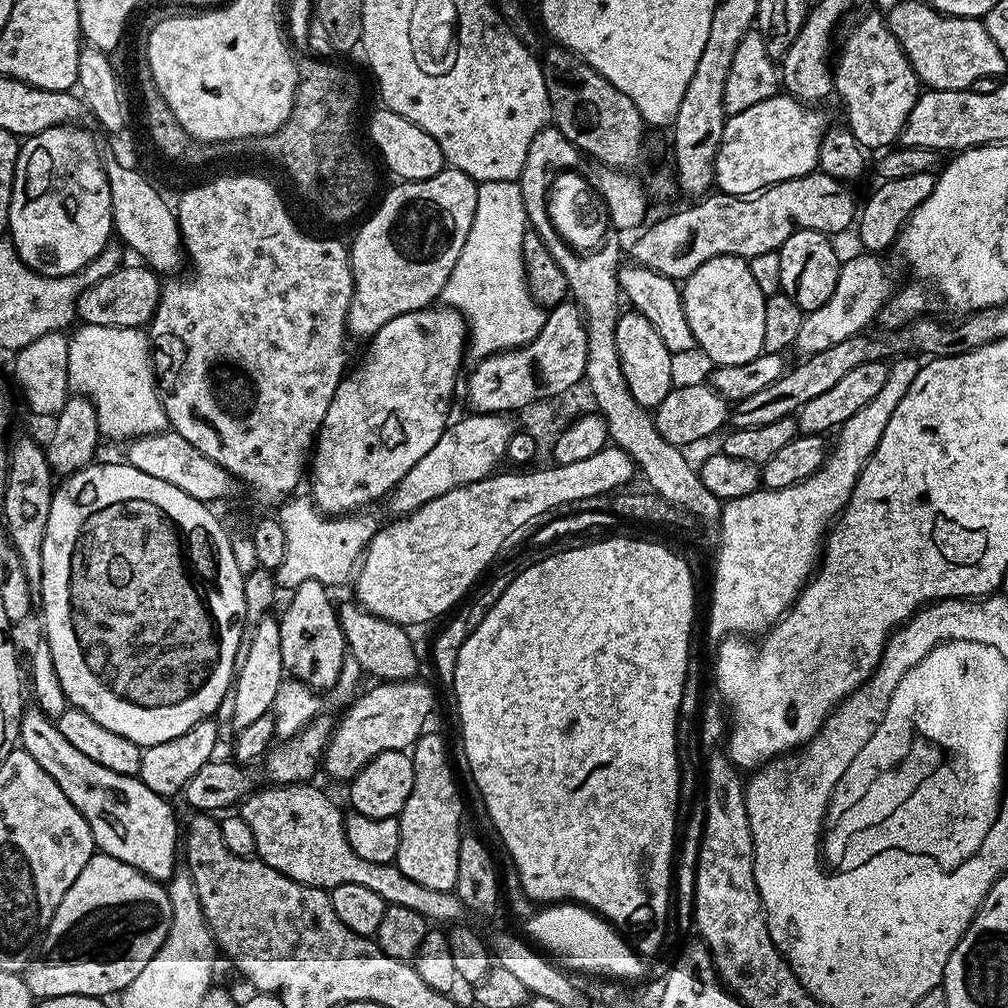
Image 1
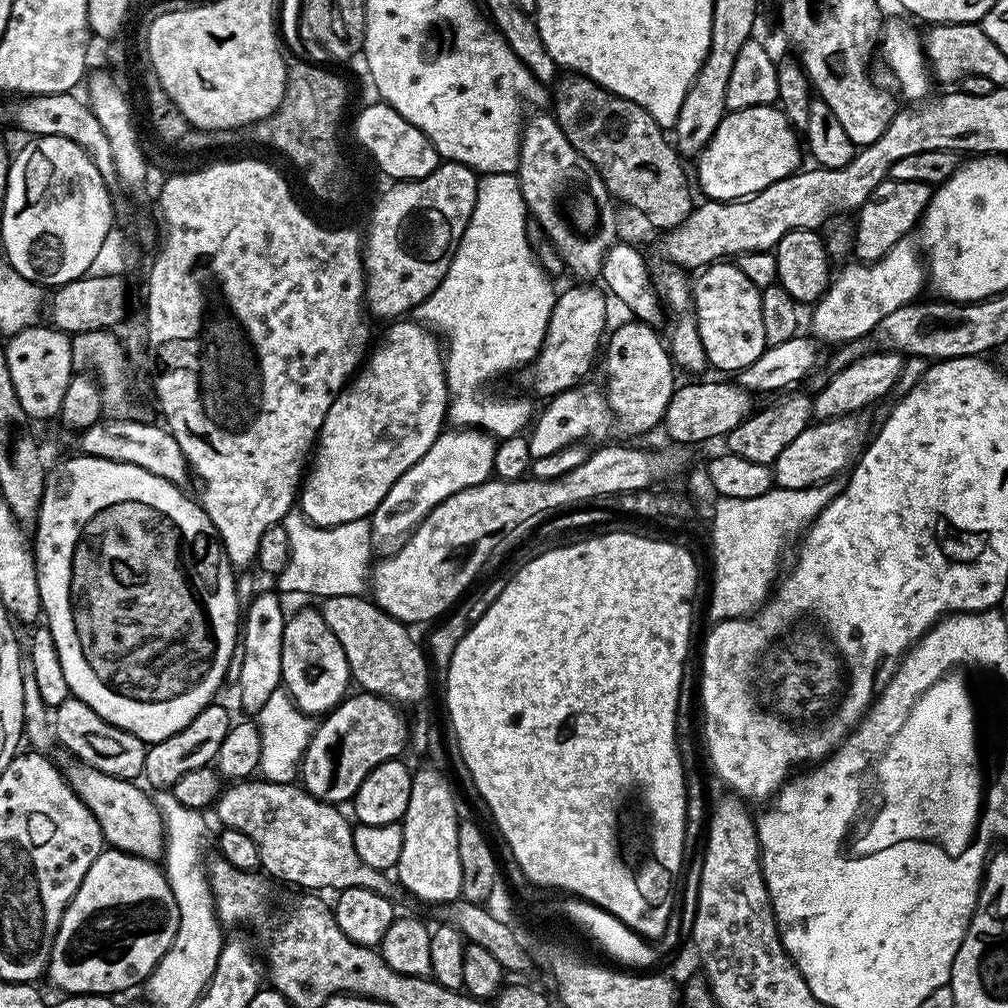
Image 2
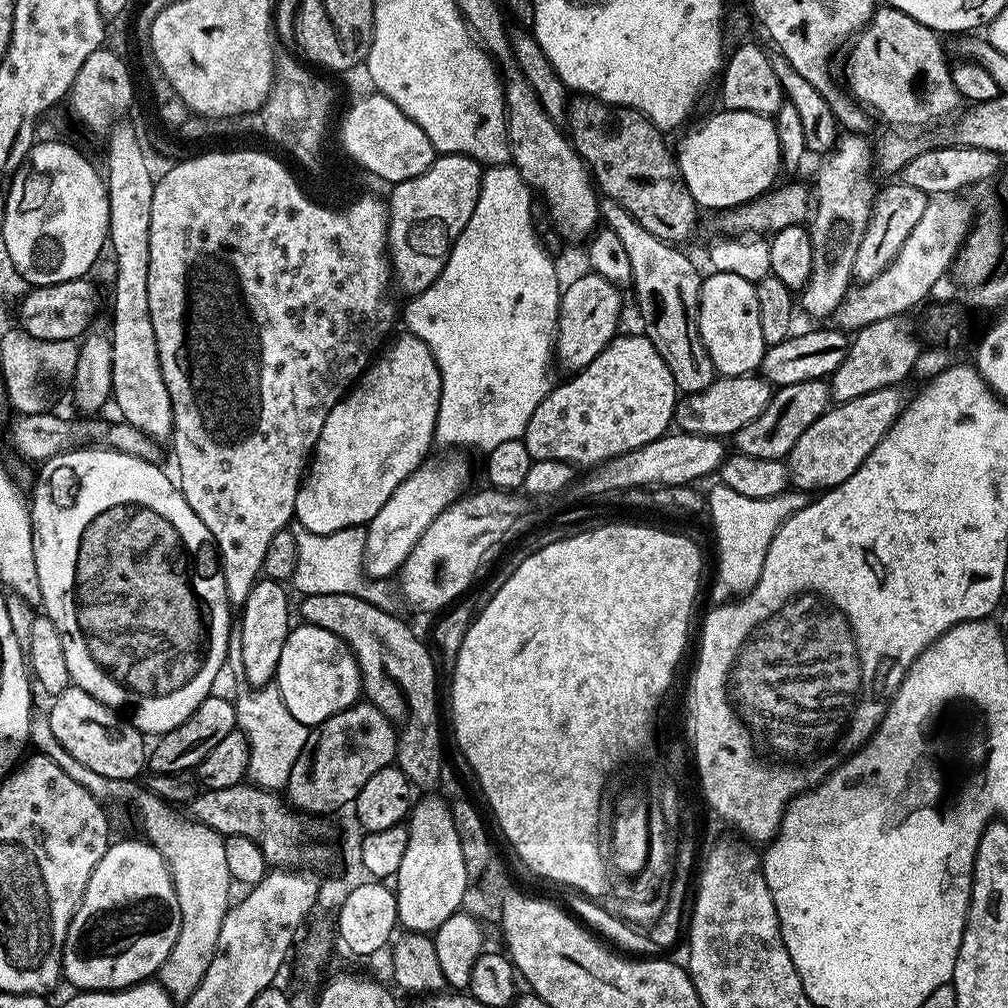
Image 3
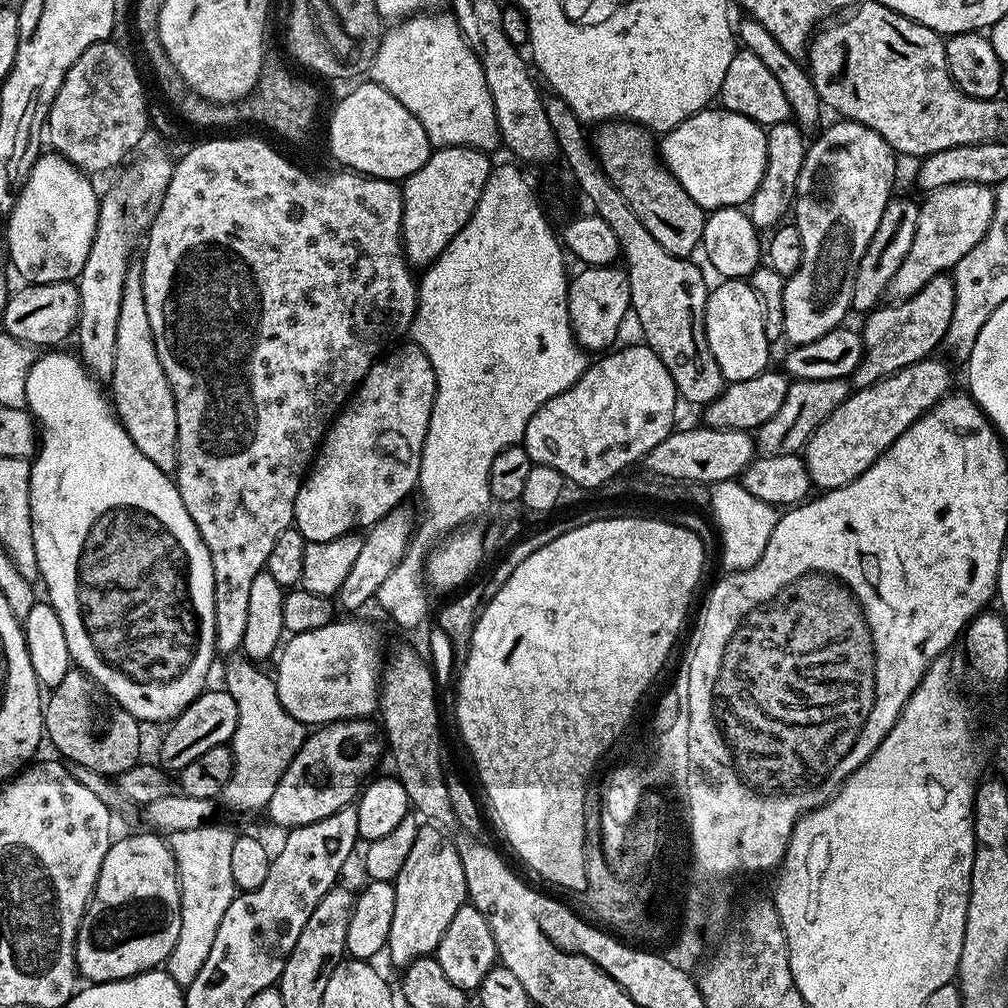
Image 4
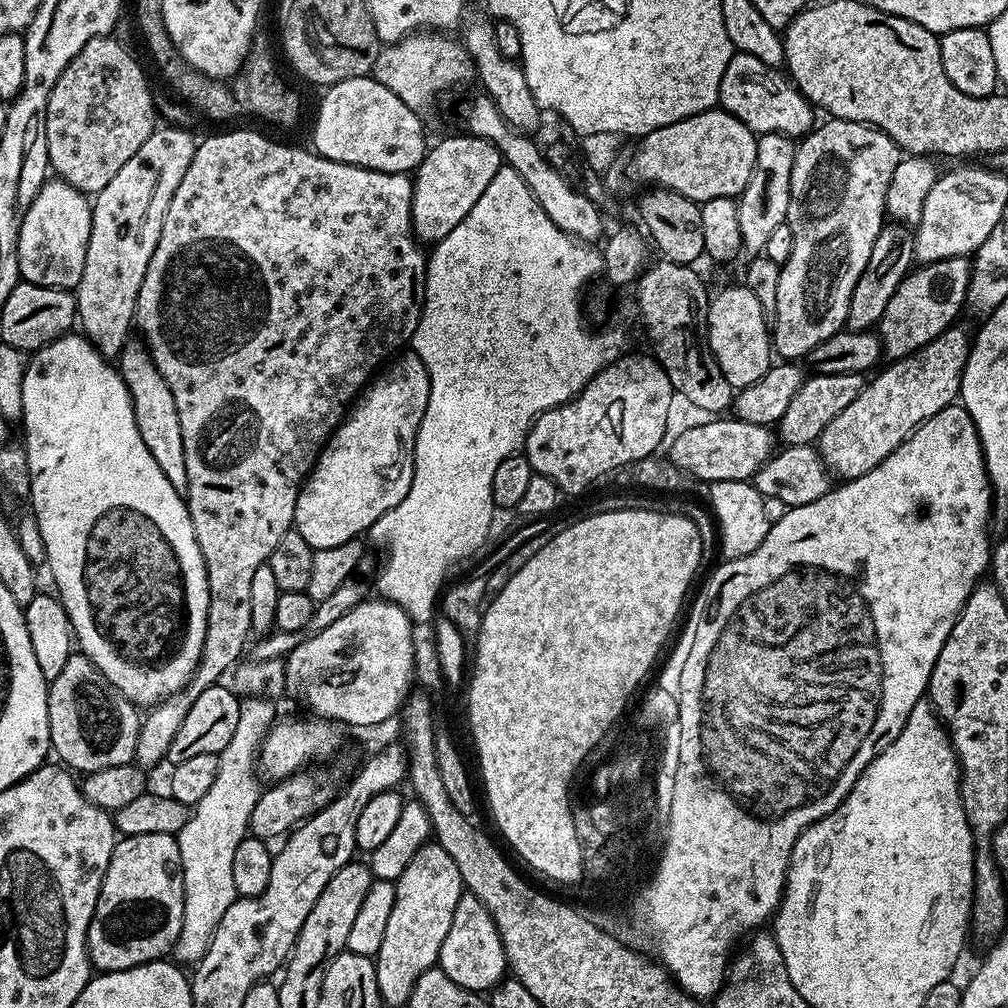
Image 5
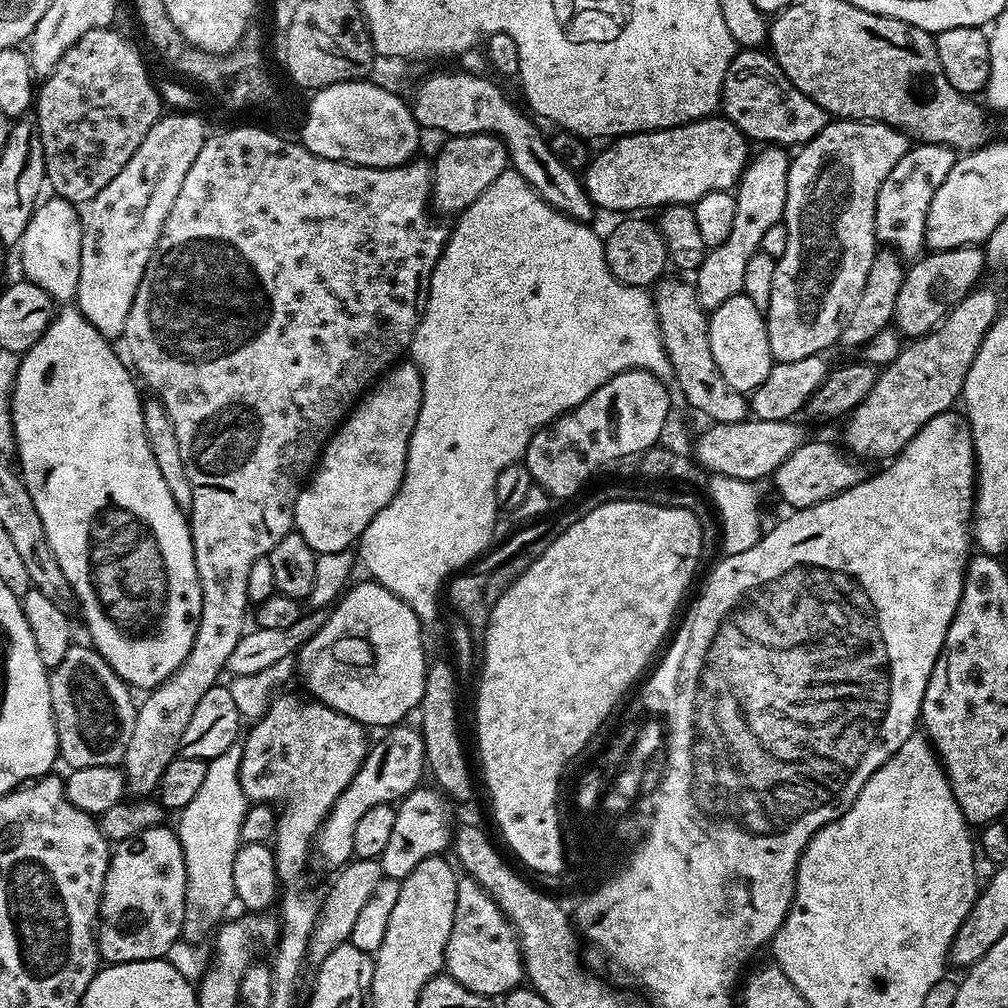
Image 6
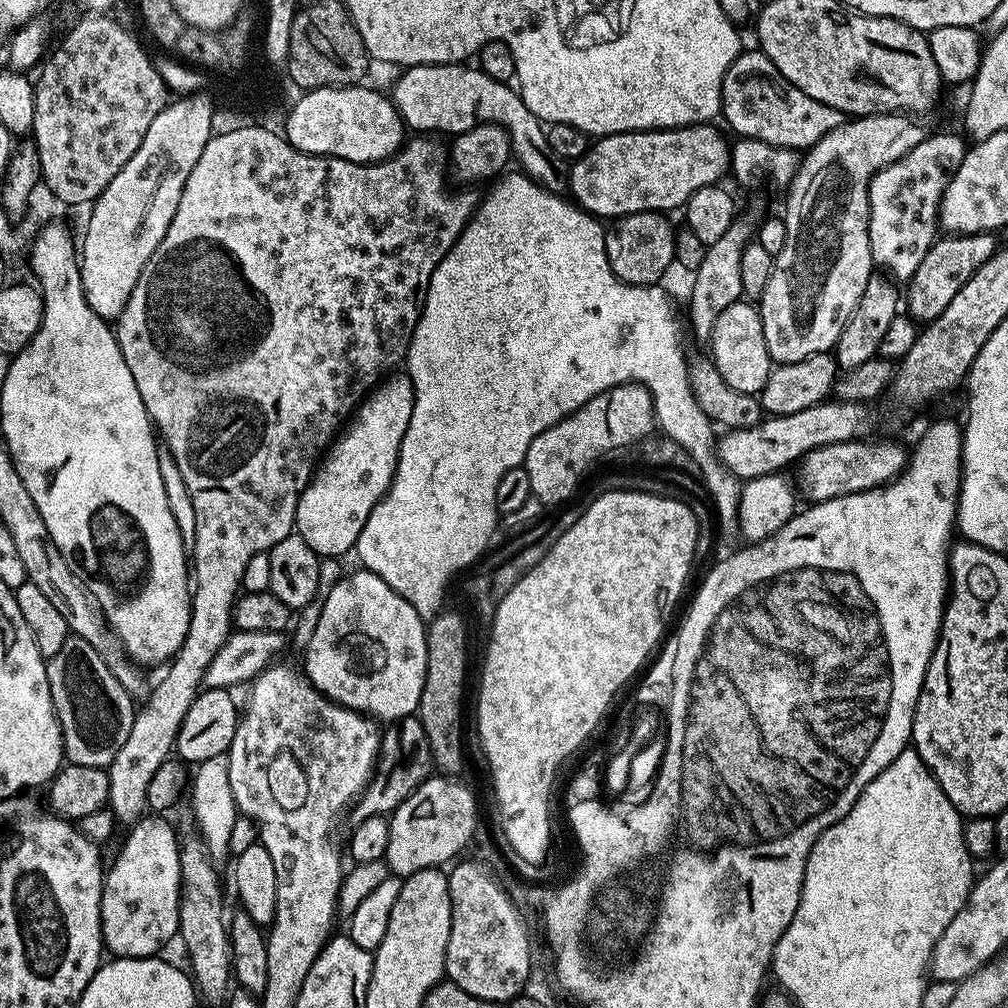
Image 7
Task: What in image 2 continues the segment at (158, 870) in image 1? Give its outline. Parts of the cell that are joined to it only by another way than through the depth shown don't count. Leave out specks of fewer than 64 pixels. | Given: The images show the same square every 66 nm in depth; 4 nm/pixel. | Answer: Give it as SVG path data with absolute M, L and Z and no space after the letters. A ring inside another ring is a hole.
M80 761L72 762L68 768L65 767L64 773L68 784L82 798L83 804L98 818L99 828L111 847L153 862L163 855L164 822L147 791L138 788L140 786L133 781L102 774Z

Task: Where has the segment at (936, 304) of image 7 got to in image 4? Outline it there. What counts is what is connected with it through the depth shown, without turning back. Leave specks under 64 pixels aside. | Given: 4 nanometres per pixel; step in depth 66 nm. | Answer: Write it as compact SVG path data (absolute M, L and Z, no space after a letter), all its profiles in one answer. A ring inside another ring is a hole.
M941 274L926 282L918 294L899 302L877 306L863 317L864 356L852 372L850 384L853 389L869 388L882 378L902 370L919 360L927 360L932 352L944 343L944 335L954 314L954 282L951 275Z

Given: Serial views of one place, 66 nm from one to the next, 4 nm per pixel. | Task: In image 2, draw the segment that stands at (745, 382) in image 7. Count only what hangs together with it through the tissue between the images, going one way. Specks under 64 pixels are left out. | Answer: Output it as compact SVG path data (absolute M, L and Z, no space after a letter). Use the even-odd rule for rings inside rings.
M736 262L709 264L697 276L700 277L695 277L692 286L692 307L696 309L696 325L708 363L713 369L720 371L717 373L739 374L746 366L750 366L750 362L754 362L754 358L761 356L766 347L766 334L762 331L761 289L756 288L754 282L746 278L746 274L742 274L739 263Z

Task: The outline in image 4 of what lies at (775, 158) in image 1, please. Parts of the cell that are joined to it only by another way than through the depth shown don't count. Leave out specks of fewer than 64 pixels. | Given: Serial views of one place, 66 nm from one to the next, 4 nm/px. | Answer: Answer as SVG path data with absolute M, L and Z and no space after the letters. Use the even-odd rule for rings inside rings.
M709 106L674 126L663 137L658 151L665 164L682 182L682 190L705 210L747 205L766 170L766 131L737 112Z

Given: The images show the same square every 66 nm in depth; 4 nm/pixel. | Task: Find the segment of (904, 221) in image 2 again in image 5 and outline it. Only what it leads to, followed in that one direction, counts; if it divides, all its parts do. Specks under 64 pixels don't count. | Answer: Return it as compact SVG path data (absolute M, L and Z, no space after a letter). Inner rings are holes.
M895 222L885 223L884 229L874 238L874 250L870 250L870 259L866 262L866 270L862 270L862 278L854 286L854 294L850 294L850 310L847 327L853 332L866 332L875 329L880 323L882 314L886 314L886 306L890 298L904 281L904 277L914 267L916 241L909 225Z

